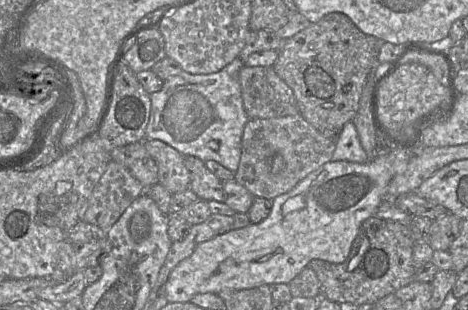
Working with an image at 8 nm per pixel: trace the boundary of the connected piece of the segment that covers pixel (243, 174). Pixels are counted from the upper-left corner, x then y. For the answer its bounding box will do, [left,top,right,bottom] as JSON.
[235,113,335,200]

